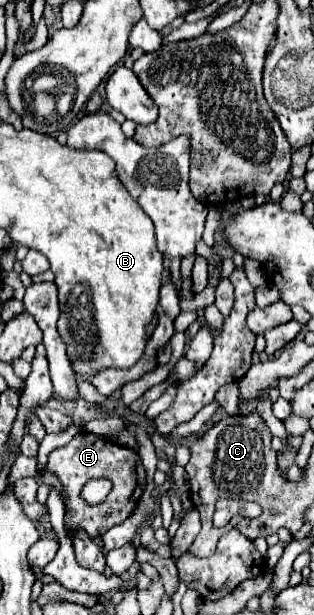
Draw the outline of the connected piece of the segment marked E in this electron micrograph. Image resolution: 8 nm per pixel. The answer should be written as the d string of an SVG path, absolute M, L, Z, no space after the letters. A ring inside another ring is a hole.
M80 432L72 438L70 444L50 452L48 470L52 470L52 474L56 474L56 478L60 478L62 488L64 488L64 496L66 496L64 498L64 502L66 502L64 526L66 528L82 528L92 538L102 536L104 530L110 530L112 526L130 518L144 488L146 488L146 470L142 466L138 452L124 446L124 444L96 436L92 432ZM102 476L112 480L112 484L114 484L112 492L108 494L108 498L102 504L88 506L80 498L80 490L88 480L102 478Z

